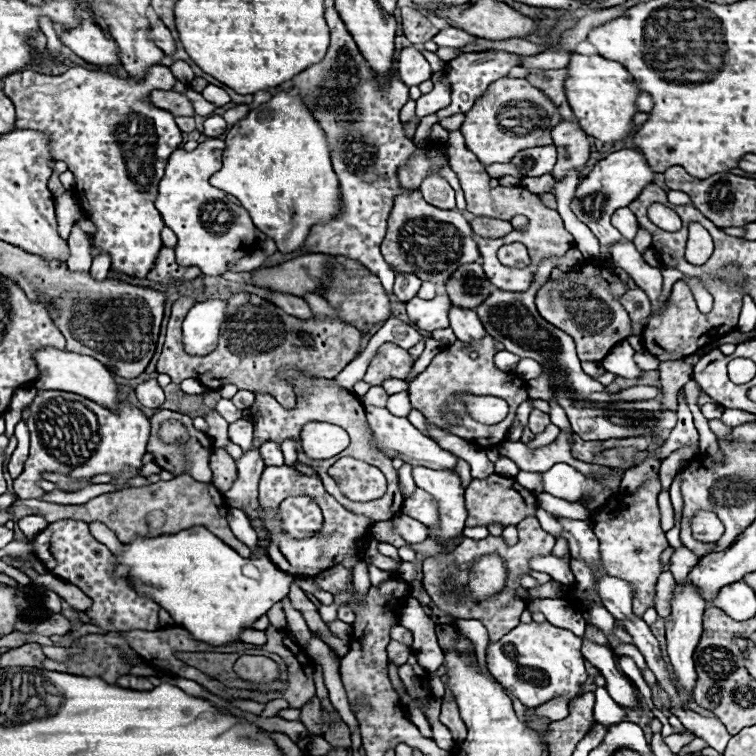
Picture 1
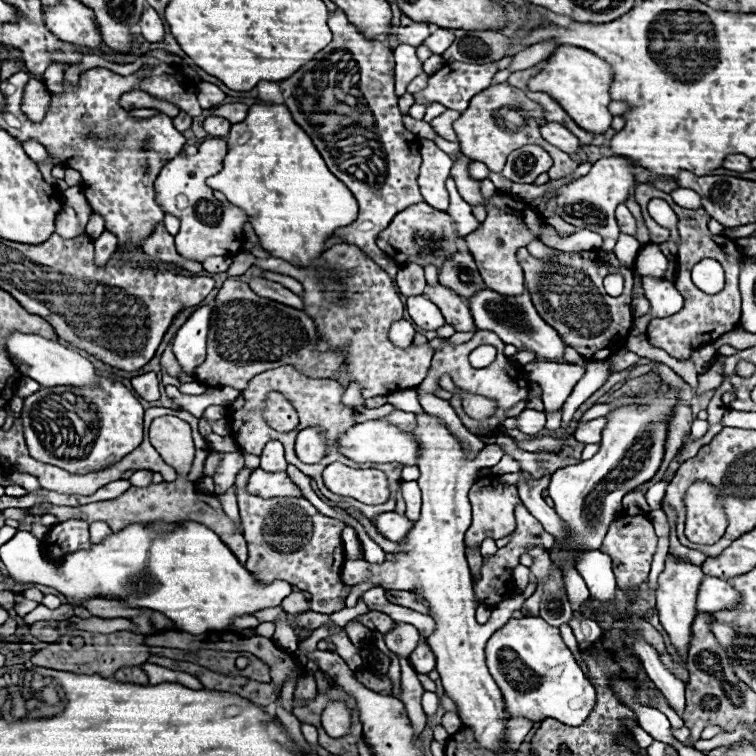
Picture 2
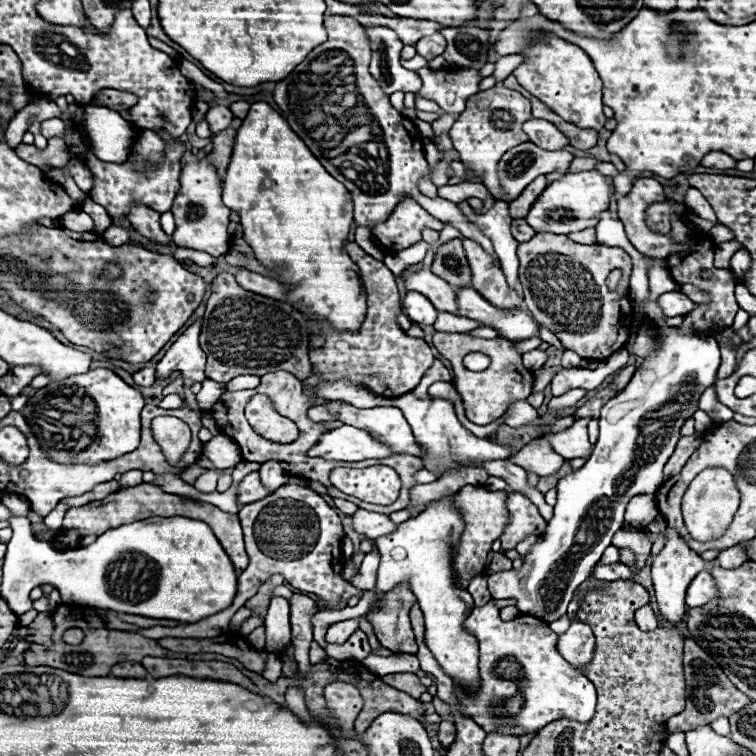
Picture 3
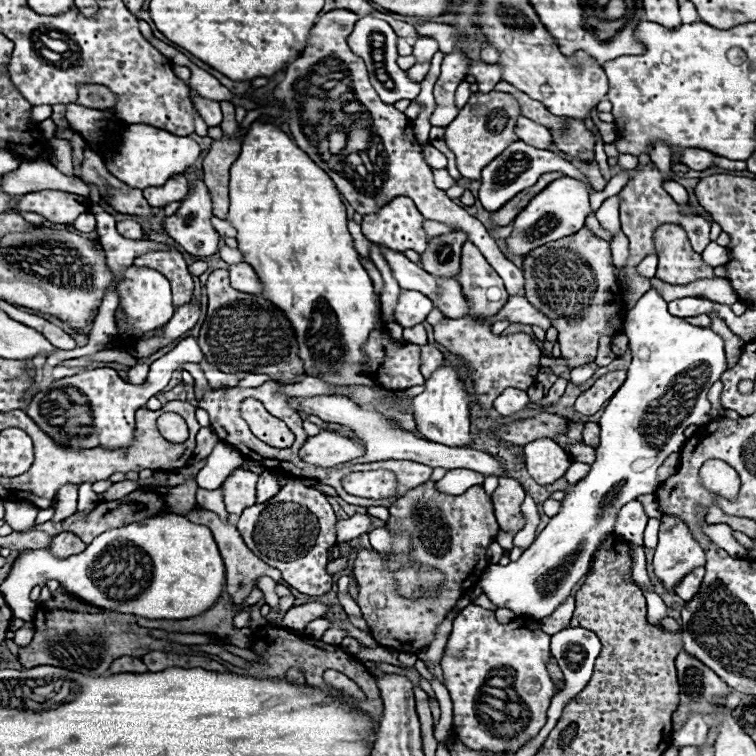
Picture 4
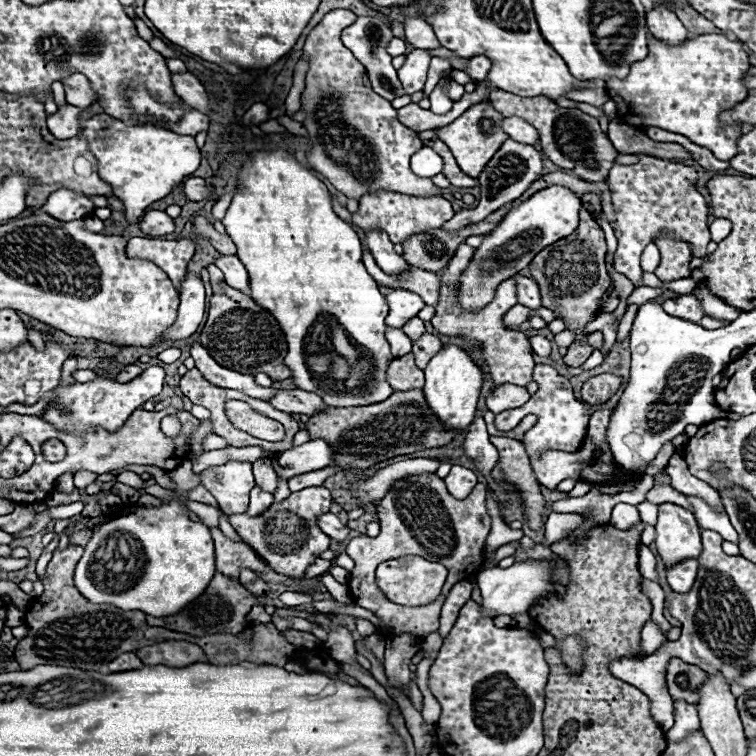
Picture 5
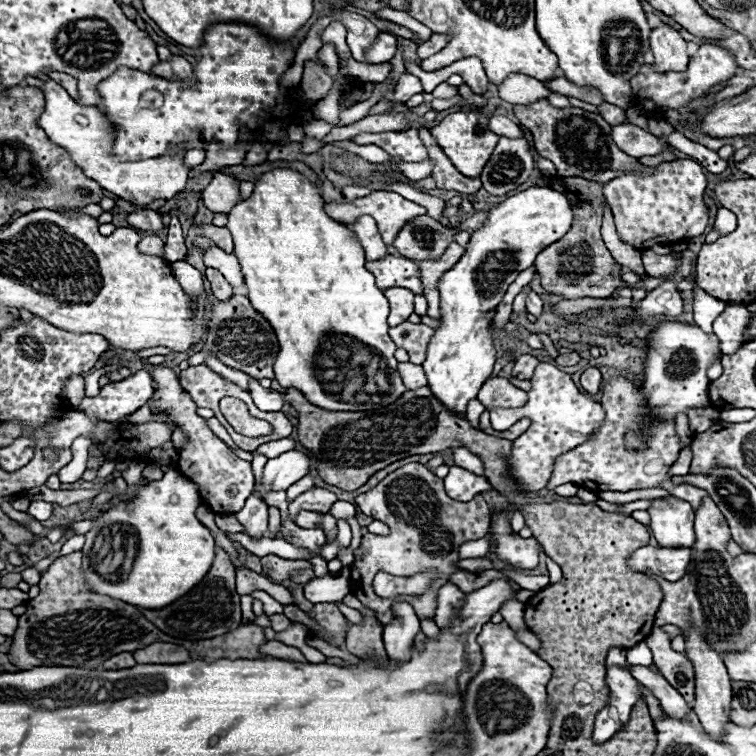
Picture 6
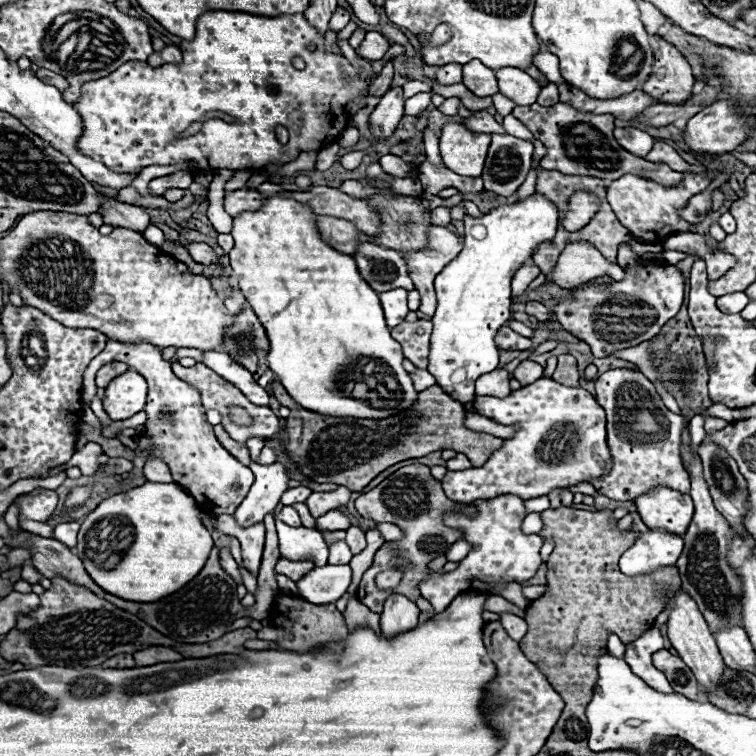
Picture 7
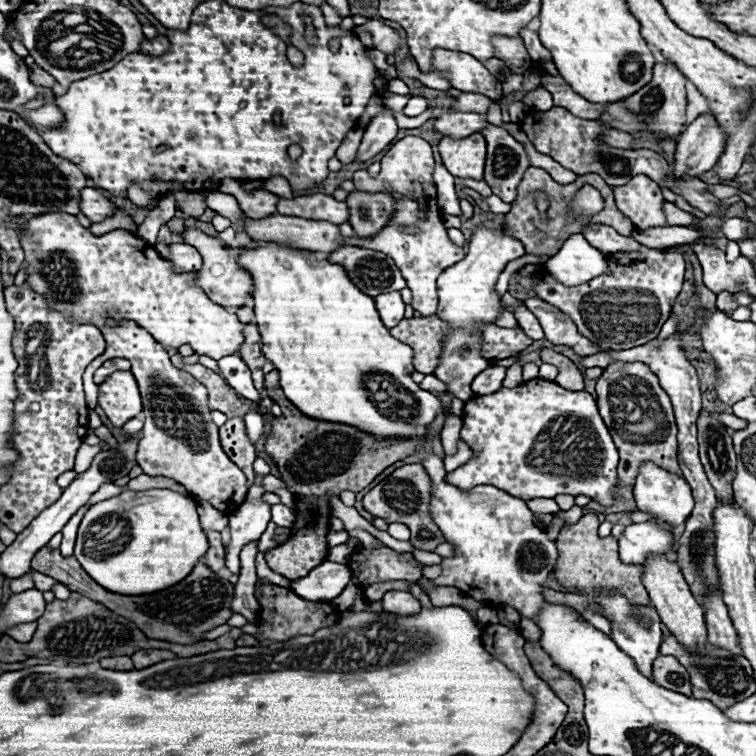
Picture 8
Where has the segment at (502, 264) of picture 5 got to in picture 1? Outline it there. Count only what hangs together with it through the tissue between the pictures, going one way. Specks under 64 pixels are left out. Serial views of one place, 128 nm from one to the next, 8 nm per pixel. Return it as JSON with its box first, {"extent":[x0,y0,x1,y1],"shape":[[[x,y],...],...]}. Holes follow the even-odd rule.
{"extent":[572,148,654,254],"shape":[[[624,148],[600,160],[594,166],[594,170],[578,184],[572,210],[596,234],[596,238],[602,244],[602,254],[608,254],[608,246],[618,242],[618,240],[610,240],[610,216],[614,214],[614,210],[628,206],[628,202],[638,198],[644,186],[652,182],[654,182],[654,170],[650,168],[648,160],[644,160],[644,154],[636,148]]]}

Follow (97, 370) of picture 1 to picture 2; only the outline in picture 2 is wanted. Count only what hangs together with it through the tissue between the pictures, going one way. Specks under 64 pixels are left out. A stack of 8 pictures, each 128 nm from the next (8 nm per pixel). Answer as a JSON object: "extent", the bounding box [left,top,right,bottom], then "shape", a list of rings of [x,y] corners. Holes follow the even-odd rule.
{"extent":[6,332,98,388],"shape":[[[16,332],[16,334],[10,334],[10,338],[6,340],[6,346],[8,346],[8,354],[10,354],[12,362],[18,366],[18,370],[24,376],[34,378],[44,388],[52,388],[52,386],[96,388],[98,386],[98,376],[96,376],[94,364],[88,358],[84,358],[82,354],[78,354],[76,350],[70,350],[58,342],[46,340],[36,334],[18,334]]]}

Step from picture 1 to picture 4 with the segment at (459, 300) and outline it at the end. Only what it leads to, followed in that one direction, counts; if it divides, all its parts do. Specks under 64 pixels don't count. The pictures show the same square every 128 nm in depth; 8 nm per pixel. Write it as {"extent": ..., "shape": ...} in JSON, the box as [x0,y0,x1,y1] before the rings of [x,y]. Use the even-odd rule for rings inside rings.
{"extent":[422,232,466,278],"shape":[[[450,232],[430,240],[422,254],[422,268],[434,276],[454,278],[460,272],[460,250],[466,240],[464,232]]]}

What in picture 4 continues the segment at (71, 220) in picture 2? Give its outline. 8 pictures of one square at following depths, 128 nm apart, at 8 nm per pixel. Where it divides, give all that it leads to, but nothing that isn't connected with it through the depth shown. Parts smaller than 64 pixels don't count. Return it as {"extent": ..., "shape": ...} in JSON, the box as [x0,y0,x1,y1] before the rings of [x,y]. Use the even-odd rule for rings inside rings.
{"extent":[72,214,96,232],"shape":[[[82,214],[78,216],[74,222],[72,222],[72,228],[76,228],[78,232],[94,232],[96,230],[96,220],[94,220],[94,214]]]}

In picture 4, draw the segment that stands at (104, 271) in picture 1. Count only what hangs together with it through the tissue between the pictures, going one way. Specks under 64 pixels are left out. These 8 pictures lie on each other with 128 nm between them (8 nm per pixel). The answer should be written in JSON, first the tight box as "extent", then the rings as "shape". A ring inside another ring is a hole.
{"extent":[118,220,144,240],"shape":[[[124,220],[124,222],[118,222],[118,234],[120,236],[124,236],[124,238],[130,238],[130,240],[140,240],[142,236],[144,236],[144,232],[142,232],[142,228],[140,228],[140,224],[138,222],[134,222],[134,220]]]}

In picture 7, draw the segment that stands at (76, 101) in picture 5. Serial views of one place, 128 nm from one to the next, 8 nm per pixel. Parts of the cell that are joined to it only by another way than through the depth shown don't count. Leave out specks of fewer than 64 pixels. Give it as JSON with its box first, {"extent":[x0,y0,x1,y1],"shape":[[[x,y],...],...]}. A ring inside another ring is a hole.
{"extent":[36,68,68,90],"shape":[[[40,68],[40,70],[36,72],[36,76],[38,76],[42,82],[46,82],[46,84],[52,84],[52,86],[56,86],[56,88],[60,88],[60,90],[66,90],[66,88],[68,88],[68,80],[66,80],[64,76],[56,74],[56,72],[50,72],[50,70],[44,70],[44,68]]]}

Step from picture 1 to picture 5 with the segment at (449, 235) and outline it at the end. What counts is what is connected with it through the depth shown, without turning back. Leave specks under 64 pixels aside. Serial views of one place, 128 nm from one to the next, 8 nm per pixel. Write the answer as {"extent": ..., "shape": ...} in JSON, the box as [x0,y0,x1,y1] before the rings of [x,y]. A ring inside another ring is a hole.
{"extent":[352,192,454,244],"shape":[[[378,192],[378,194],[366,194],[360,200],[360,208],[356,214],[352,214],[354,224],[358,224],[364,230],[384,230],[394,244],[406,242],[412,234],[424,234],[428,230],[440,228],[446,220],[450,220],[454,214],[450,202],[446,198],[434,196],[434,198],[416,198],[408,194],[396,194],[396,192]]]}

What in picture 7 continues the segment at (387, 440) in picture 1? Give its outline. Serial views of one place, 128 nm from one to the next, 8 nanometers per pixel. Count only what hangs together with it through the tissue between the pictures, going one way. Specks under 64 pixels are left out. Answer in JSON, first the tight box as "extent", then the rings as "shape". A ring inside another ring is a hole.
{"extent":[234,462,288,526],"shape":[[[282,462],[274,464],[250,464],[250,470],[256,476],[256,482],[252,484],[248,496],[234,512],[240,526],[252,526],[256,522],[262,522],[266,514],[272,514],[276,504],[280,502],[282,494],[288,490],[288,468]]]}

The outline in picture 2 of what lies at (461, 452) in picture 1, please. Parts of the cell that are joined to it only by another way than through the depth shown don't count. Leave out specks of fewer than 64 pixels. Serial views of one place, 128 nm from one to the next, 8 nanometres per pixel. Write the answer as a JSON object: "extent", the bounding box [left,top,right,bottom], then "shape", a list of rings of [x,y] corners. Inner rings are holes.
{"extent":[388,388,424,414],"shape":[[[406,388],[406,390],[398,390],[388,394],[388,402],[398,406],[398,410],[408,410],[414,414],[424,414],[420,402],[418,402],[418,394],[414,388]]]}

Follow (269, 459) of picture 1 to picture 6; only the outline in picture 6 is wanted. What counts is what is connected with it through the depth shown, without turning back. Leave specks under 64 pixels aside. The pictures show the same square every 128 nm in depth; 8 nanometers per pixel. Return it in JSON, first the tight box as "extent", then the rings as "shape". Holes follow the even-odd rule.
{"extent":[234,492,268,538],"shape":[[[256,492],[246,500],[246,506],[234,516],[244,526],[244,532],[252,538],[262,538],[268,530],[268,504]]]}

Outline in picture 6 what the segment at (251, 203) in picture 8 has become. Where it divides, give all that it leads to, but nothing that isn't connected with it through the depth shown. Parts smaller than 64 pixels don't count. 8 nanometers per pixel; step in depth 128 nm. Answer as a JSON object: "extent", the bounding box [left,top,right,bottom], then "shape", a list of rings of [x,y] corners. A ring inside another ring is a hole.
{"extent":[202,174,240,212],"shape":[[[216,174],[212,182],[202,190],[202,202],[212,212],[230,212],[230,208],[240,202],[240,182],[226,174]]]}

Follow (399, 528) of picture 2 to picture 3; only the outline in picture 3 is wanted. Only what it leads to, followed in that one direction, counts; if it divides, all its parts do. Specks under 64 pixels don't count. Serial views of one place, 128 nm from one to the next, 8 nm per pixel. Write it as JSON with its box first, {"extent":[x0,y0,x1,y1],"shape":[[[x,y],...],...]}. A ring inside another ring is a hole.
{"extent":[352,510,396,538],"shape":[[[358,510],[352,518],[356,532],[368,538],[380,538],[380,534],[392,534],[392,530],[396,530],[396,524],[386,514]]]}

